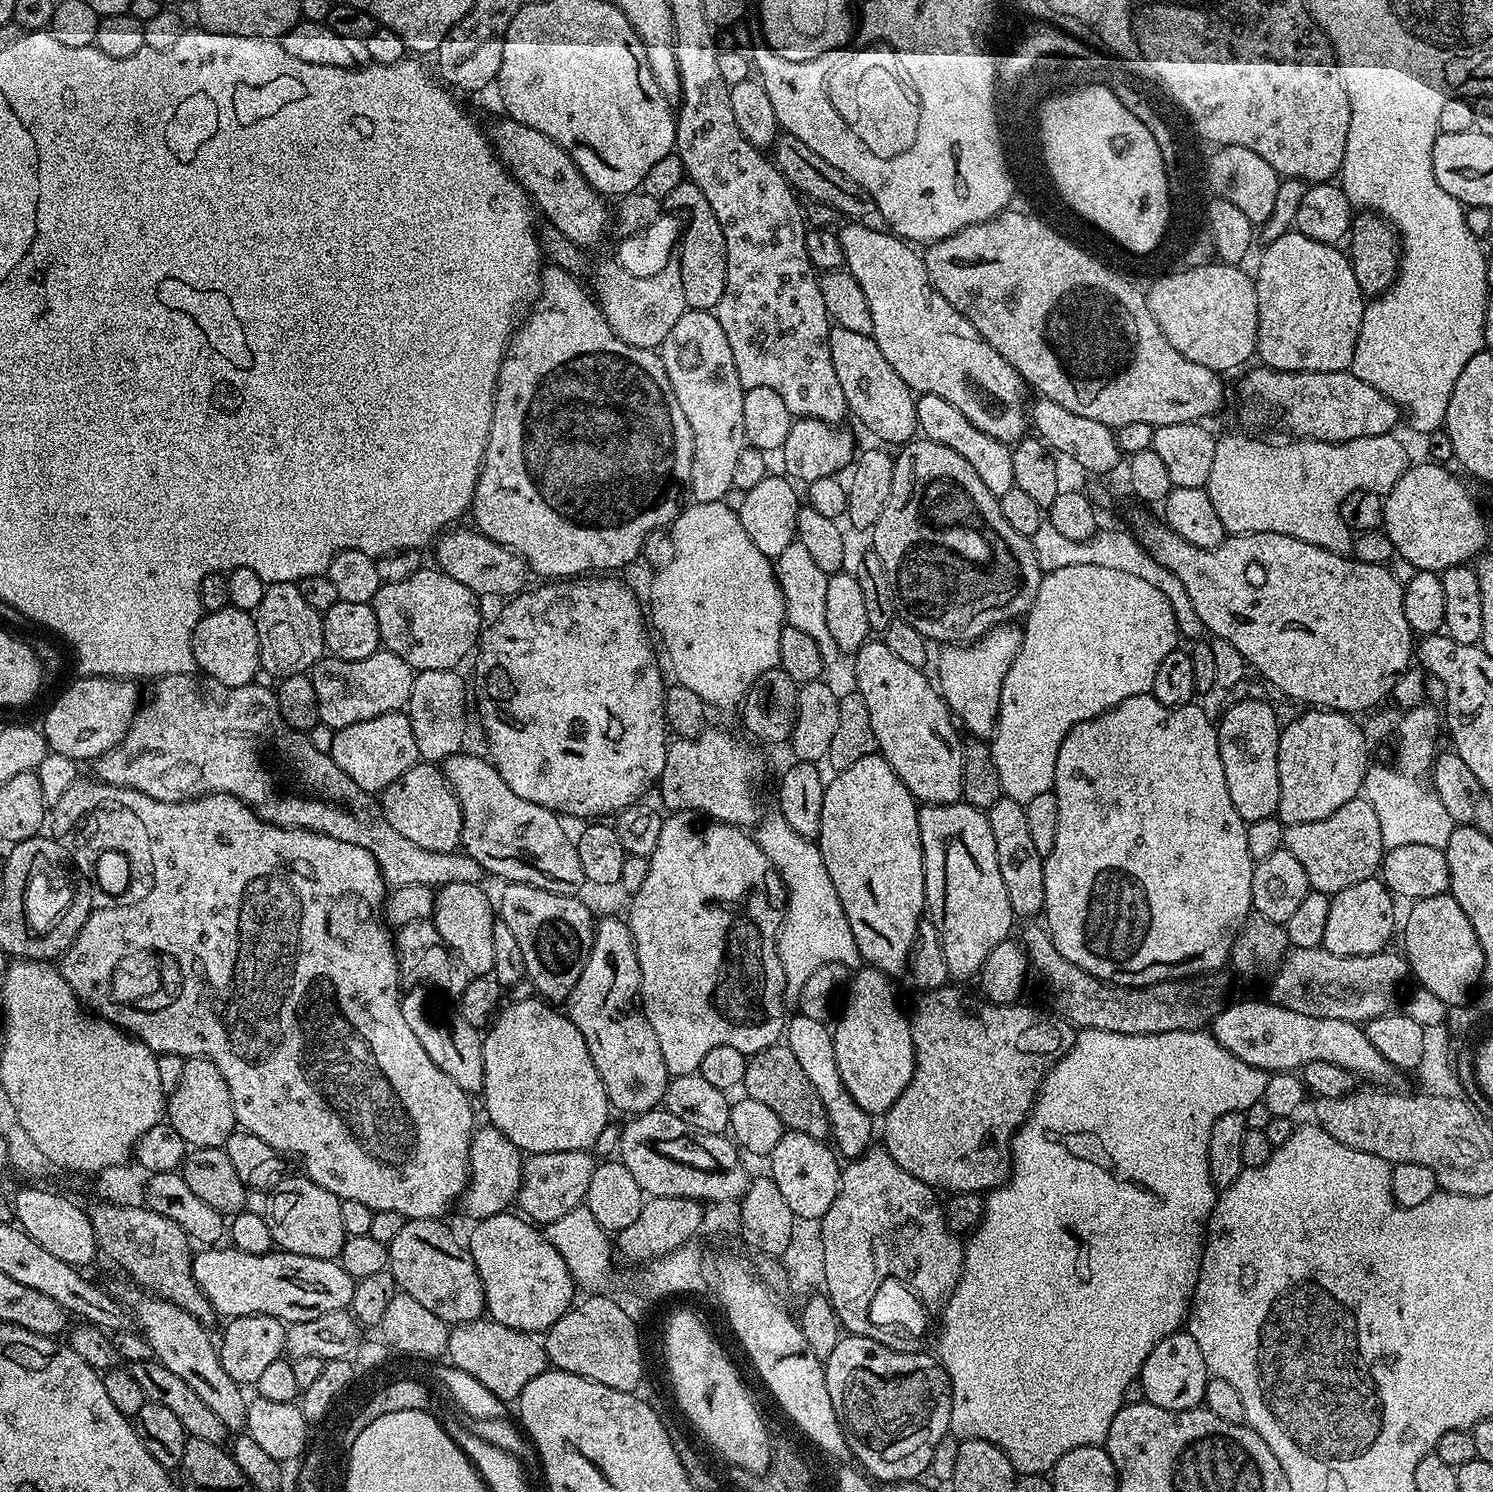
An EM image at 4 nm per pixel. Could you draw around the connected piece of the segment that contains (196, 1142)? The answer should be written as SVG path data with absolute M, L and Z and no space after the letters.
M205 1056L187 1057L182 1066L182 1079L166 1096L166 1123L182 1134L185 1145L192 1148L223 1148L237 1127L232 1095L222 1078L222 1070Z

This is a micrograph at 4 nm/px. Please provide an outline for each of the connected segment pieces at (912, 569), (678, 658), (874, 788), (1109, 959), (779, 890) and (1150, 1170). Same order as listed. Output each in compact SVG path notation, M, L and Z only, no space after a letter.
M927 438L909 440L895 453L892 465L894 466L894 482L890 482L890 498L886 498L886 506L882 506L882 514L878 514L878 522L870 529L870 535L872 535L870 548L871 551L878 554L878 558L882 558L882 566L886 566L886 574L892 583L892 592L896 596L896 607L902 619L910 622L910 626L914 626L914 630L921 632L924 639L929 642L948 640L944 642L951 642L959 646L979 640L990 629L997 628L999 624L1016 622L1027 617L1028 612L1032 609L1034 598L1038 594L1042 575L1038 566L1038 558L1032 549L1031 539L1018 534L1018 530L1014 530L1014 526L1006 522L998 497L990 494L990 490L986 490L986 482L978 478L974 466L970 466L970 462L962 458L962 454L950 450L950 446L942 446Z
M715 500L705 504L692 502L689 505L689 508L687 505L670 525L672 561L653 578L652 589L648 592L648 600L646 596L646 608L650 613L650 624L655 635L656 632L660 635L660 640L664 643L665 650L668 651L668 660L672 663L672 672L676 675L674 677L675 683L686 686L686 690L694 690L694 694L698 694L698 698L702 698L705 705L712 707L713 704L716 708L732 708L736 704L737 707L743 701L744 695L750 690L752 683L762 674L766 674L766 670L779 665L778 638L782 634L786 623L784 596L780 590L773 561L766 554L762 554L762 550L758 550L758 546L754 546L754 542L750 542L737 509L733 505L731 508L728 502L724 500Z
M873 754L866 758L858 758L854 766L839 769L833 780L827 781L824 797L822 798L822 830L820 831L820 853L826 862L826 874L830 874L830 882L834 882L834 890L838 890L838 902L842 902L842 910L846 914L846 922L850 922L850 930L854 934L854 942L860 951L861 961L867 962L871 967L886 973L887 976L896 978L901 971L903 973L908 966L908 956L911 954L912 943L915 942L916 932L926 912L924 903L924 859L922 858L922 838L918 826L918 801L916 797L906 790L906 786L894 774L894 770L888 765L884 757Z
M1151 694L1126 698L1117 708L1106 710L1086 722L1078 722L1078 726L1068 731L1058 750L1052 783L1052 791L1058 798L1058 838L1054 838L1054 850L1050 850L1050 854L1044 857L1046 898L1042 916L1058 954L1062 954L1066 962L1074 962L1074 966L1094 974L1099 980L1127 988L1141 988L1163 980L1182 980L1189 976L1219 973L1220 967L1229 963L1236 935L1253 911L1254 861L1250 846L1246 846L1248 824L1230 800L1230 790L1226 787L1226 770L1222 770L1217 725L1198 704L1193 702L1171 708L1162 706L1162 702L1155 700Z
M672 812L664 816L662 834L658 834L658 846L654 846L652 855L648 857L646 882L642 882L642 890L631 897L632 905L628 908L626 923L632 931L632 945L638 954L638 970L640 971L639 1003L642 1005L644 1019L654 1030L654 1038L658 1038L658 1050L662 1050L662 1062L666 1062L669 1077L685 1076L696 1072L702 1058L714 1050L714 1046L730 1046L743 1056L753 1057L757 1052L771 1048L781 1039L786 1028L784 1016L784 971L778 954L776 937L784 924L786 915L786 889L784 879L776 873L776 868L762 854L758 842L745 829L735 828L733 824L723 824L721 820L709 820L694 812Z
M1085 1028L1076 1032L1076 1042L1072 1049L1064 1055L1055 1066L1048 1069L1044 1081L1040 1084L1040 1093L1036 1096L1036 1102L1032 1105L1032 1111L1024 1119L1023 1126L1017 1130L1012 1140L1012 1173L1008 1176L1008 1183L1000 1188L994 1188L987 1193L984 1200L984 1216L980 1219L980 1225L967 1237L964 1246L964 1272L960 1275L960 1281L956 1289L952 1291L952 1297L944 1305L940 1316L940 1341L937 1342L935 1351L938 1359L948 1371L948 1381L952 1384L952 1413L950 1414L950 1428L957 1437L965 1440L989 1440L994 1446L998 1446L1010 1458L1012 1469L1020 1476L1035 1476L1037 1474L1051 1473L1053 1466L1066 1454L1075 1448L1082 1446L1103 1445L1108 1437L1110 1422L1114 1422L1114 1414L1123 1405L1123 1391L1131 1380L1137 1379L1140 1367L1146 1362L1150 1350L1158 1346L1162 1338L1166 1338L1171 1332L1181 1331L1186 1317L1192 1307L1192 1295L1196 1289L1196 1279L1200 1273L1200 1257L1204 1250L1204 1238L1208 1227L1208 1217L1212 1215L1212 1207L1216 1205L1218 1189L1212 1183L1210 1170L1208 1169L1208 1143L1210 1142L1210 1126L1222 1114L1227 1112L1242 1112L1254 1106L1254 1102L1264 1099L1266 1082L1269 1073L1260 1068L1250 1066L1242 1062L1242 1058L1234 1058L1230 1050L1226 1050L1212 1037L1211 1031L1197 1030L1194 1032L1163 1032L1162 1034L1146 1034L1135 1036L1134 1034L1114 1034L1110 1030L1090 1030Z

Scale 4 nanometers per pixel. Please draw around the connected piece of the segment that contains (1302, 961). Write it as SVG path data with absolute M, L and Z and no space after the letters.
M1322 946L1318 948L1292 948L1279 963L1278 967L1271 973L1272 985L1266 992L1267 999L1274 1004L1281 1004L1286 1010L1298 1010L1298 1014L1310 1014L1310 1018L1342 1018L1346 1022L1354 1022L1363 1025L1369 1020L1378 1018L1379 1016L1389 1015L1393 1011L1392 1003L1396 1000L1396 995L1400 992L1400 987L1404 984L1404 979L1409 979L1410 965L1399 951L1385 950L1383 952L1375 952L1369 956L1339 956L1338 954L1330 954Z

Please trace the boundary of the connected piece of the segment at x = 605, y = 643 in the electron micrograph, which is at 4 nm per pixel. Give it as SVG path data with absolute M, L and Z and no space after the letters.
M560 578L555 582L541 583L544 584L541 588L533 587L521 592L519 596L511 597L505 603L500 617L483 629L478 641L478 651L475 653L477 656L474 700L475 703L476 700L480 703L478 719L486 730L488 756L492 765L498 770L502 782L506 782L506 786L510 786L510 790L514 790L518 798L526 798L526 802L549 808L564 818L608 818L608 815L611 817L613 814L619 814L631 804L643 801L647 797L644 795L647 794L648 787L651 784L653 787L659 781L670 743L664 719L666 683L664 684L663 678L660 677L660 664L656 661L656 652L652 649L651 642L648 641L650 628L646 623L646 612L642 607L641 597L639 600L620 580L604 579L608 578Z

